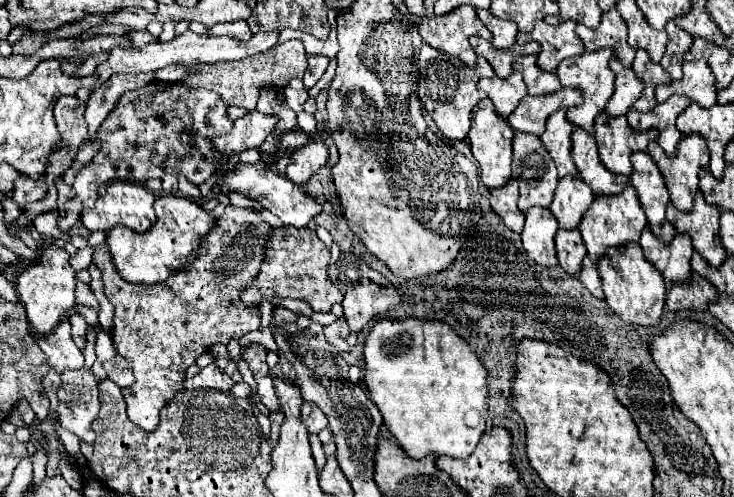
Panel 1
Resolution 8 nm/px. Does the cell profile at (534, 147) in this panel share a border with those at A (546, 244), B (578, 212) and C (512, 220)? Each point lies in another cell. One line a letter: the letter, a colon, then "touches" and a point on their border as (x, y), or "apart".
A: touches (539, 206)
B: touches (554, 192)
C: touches (518, 195)

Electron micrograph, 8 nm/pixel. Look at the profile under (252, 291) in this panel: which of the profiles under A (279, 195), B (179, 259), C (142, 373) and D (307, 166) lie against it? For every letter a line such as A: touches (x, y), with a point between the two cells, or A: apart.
A: touches (295, 227)
B: apart
C: touches (255, 275)
D: apart

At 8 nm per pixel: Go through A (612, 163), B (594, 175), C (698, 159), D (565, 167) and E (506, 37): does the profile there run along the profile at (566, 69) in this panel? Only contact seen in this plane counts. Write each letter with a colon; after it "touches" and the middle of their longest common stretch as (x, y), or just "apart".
A: touches (594, 121)
B: touches (584, 130)
C: apart
D: touches (569, 120)
E: apart

